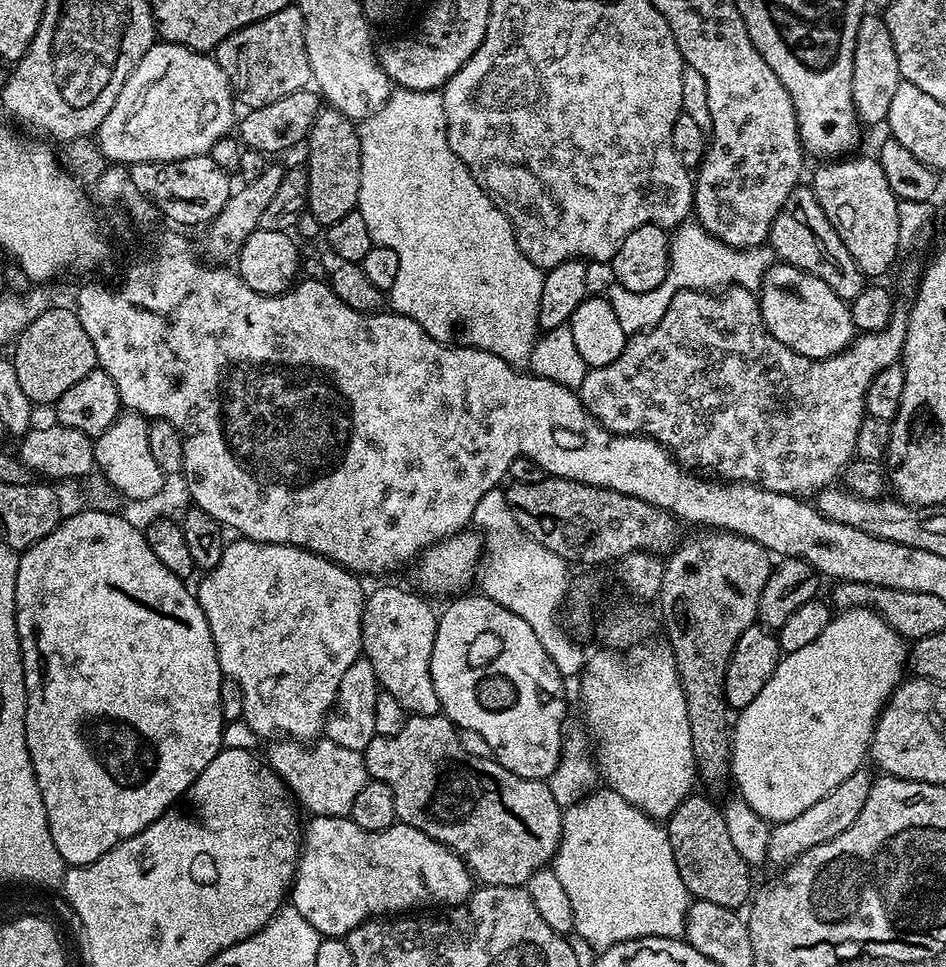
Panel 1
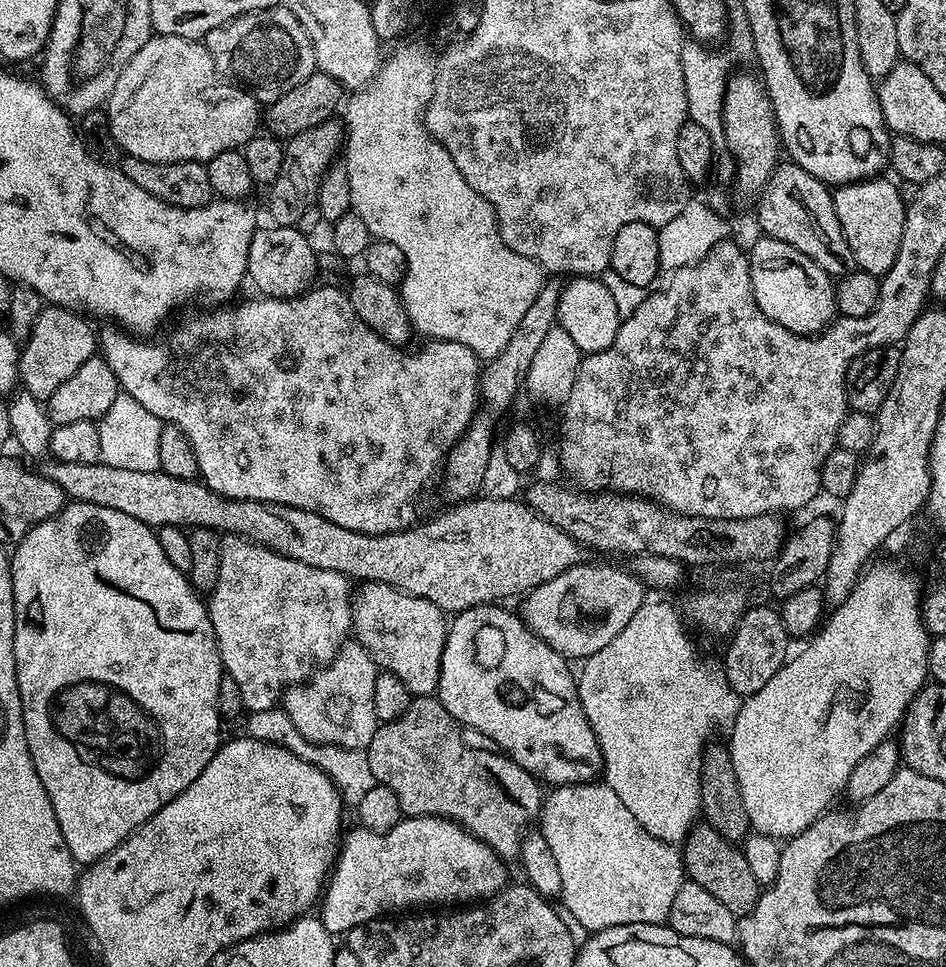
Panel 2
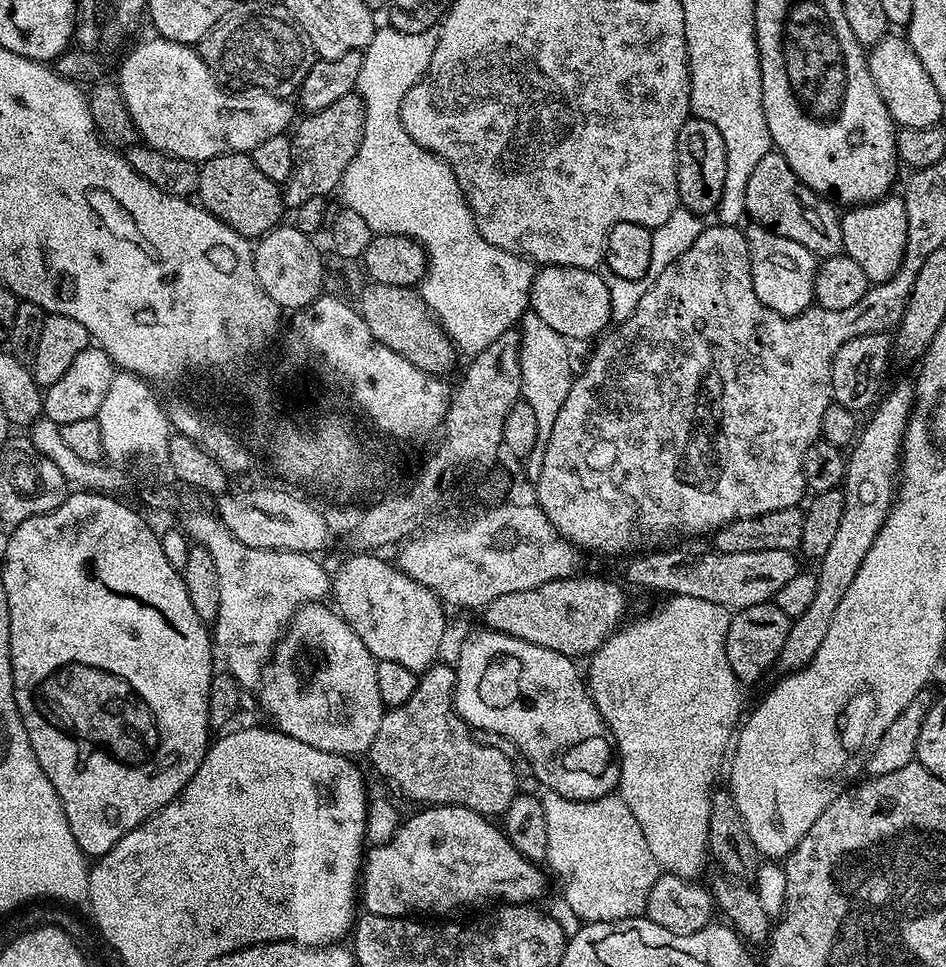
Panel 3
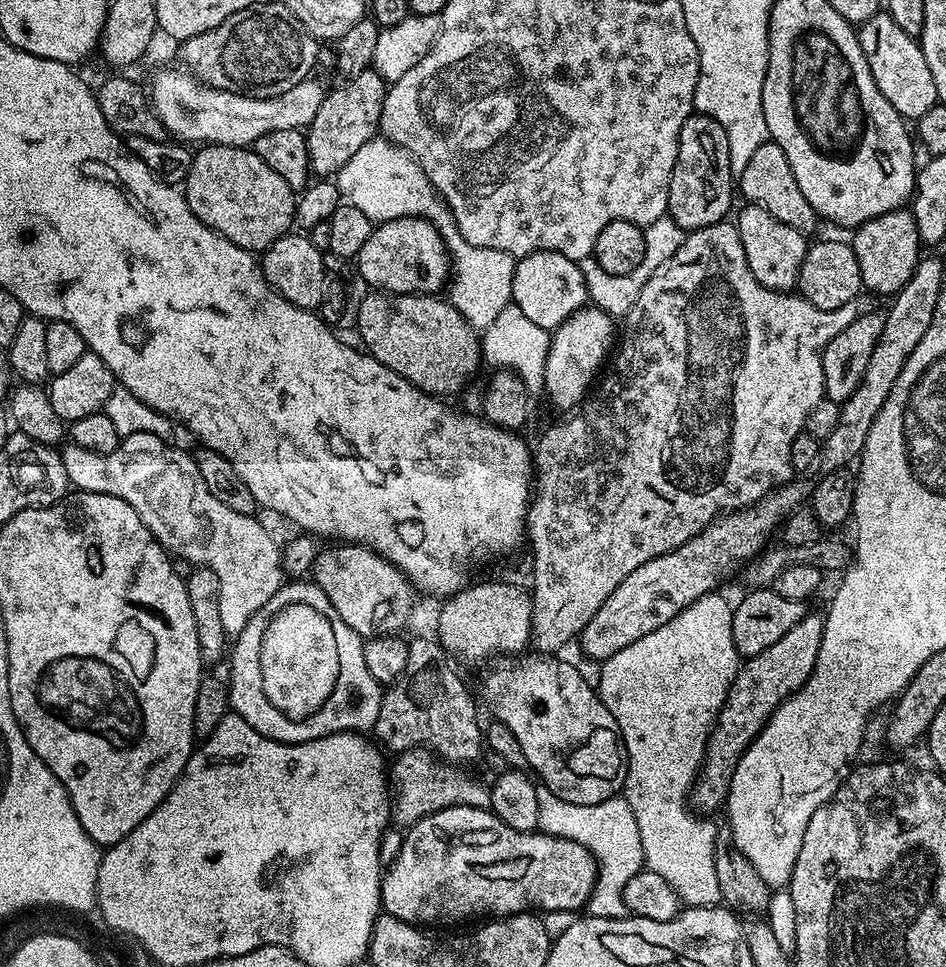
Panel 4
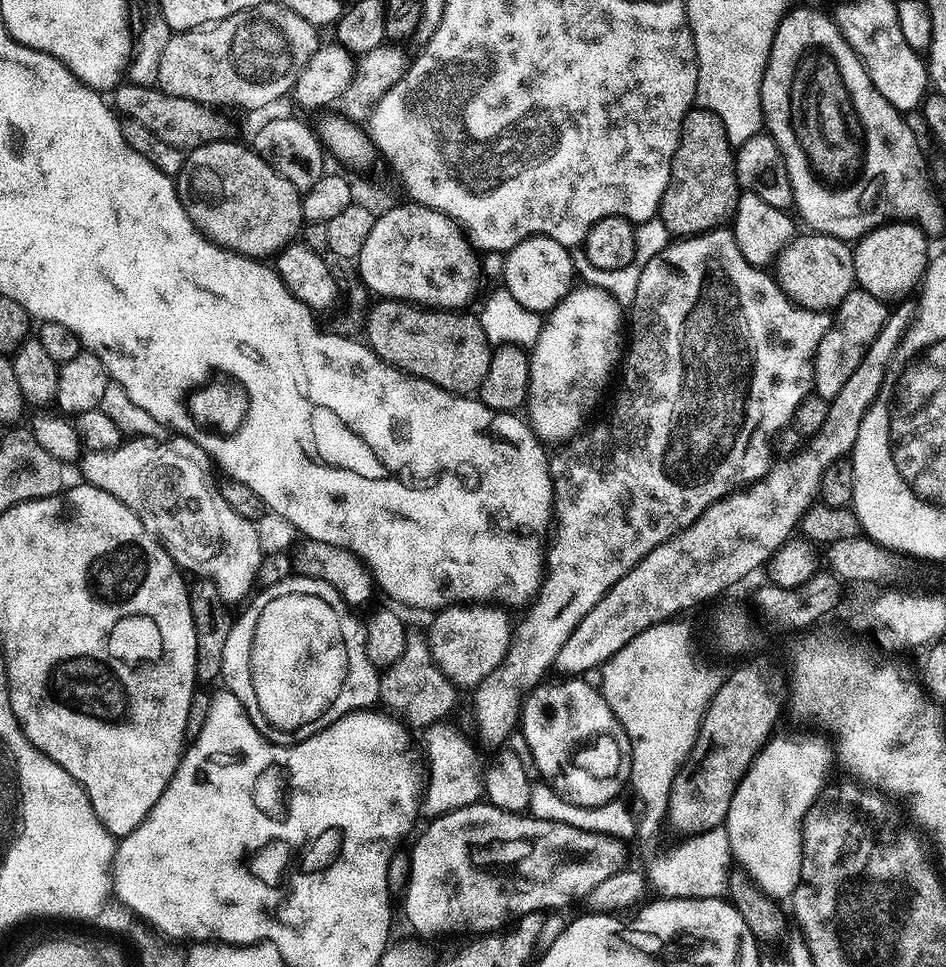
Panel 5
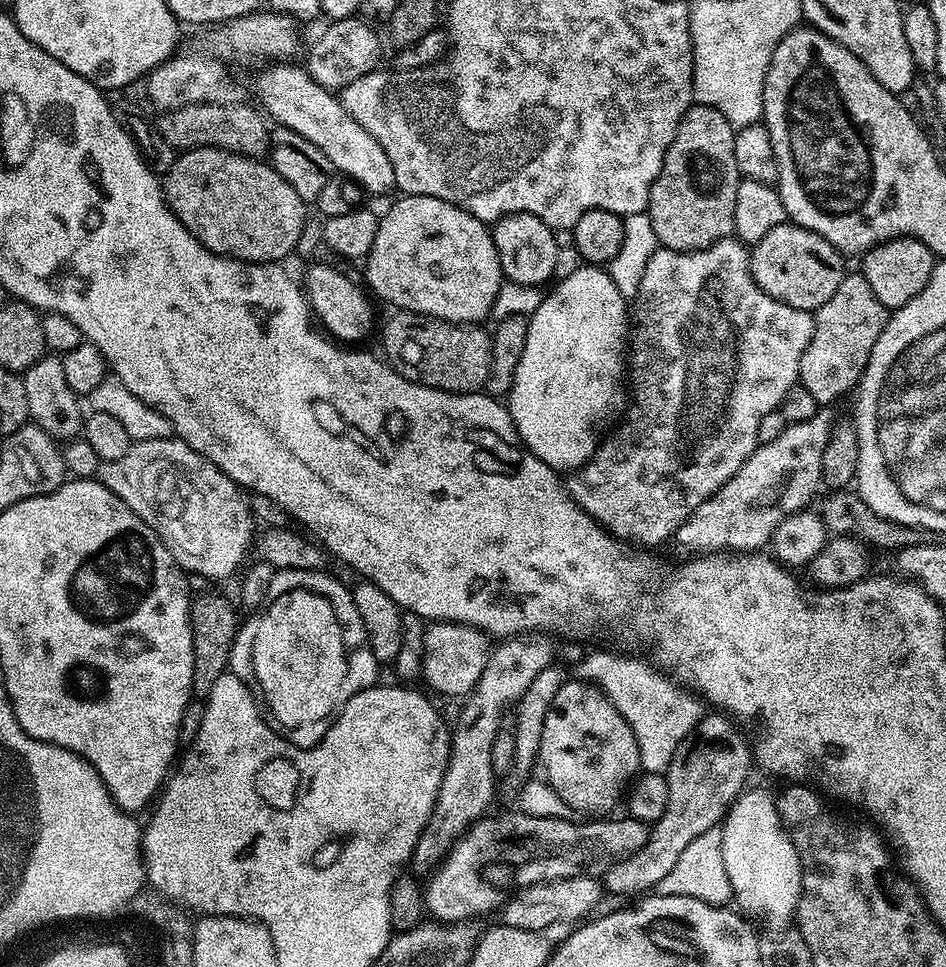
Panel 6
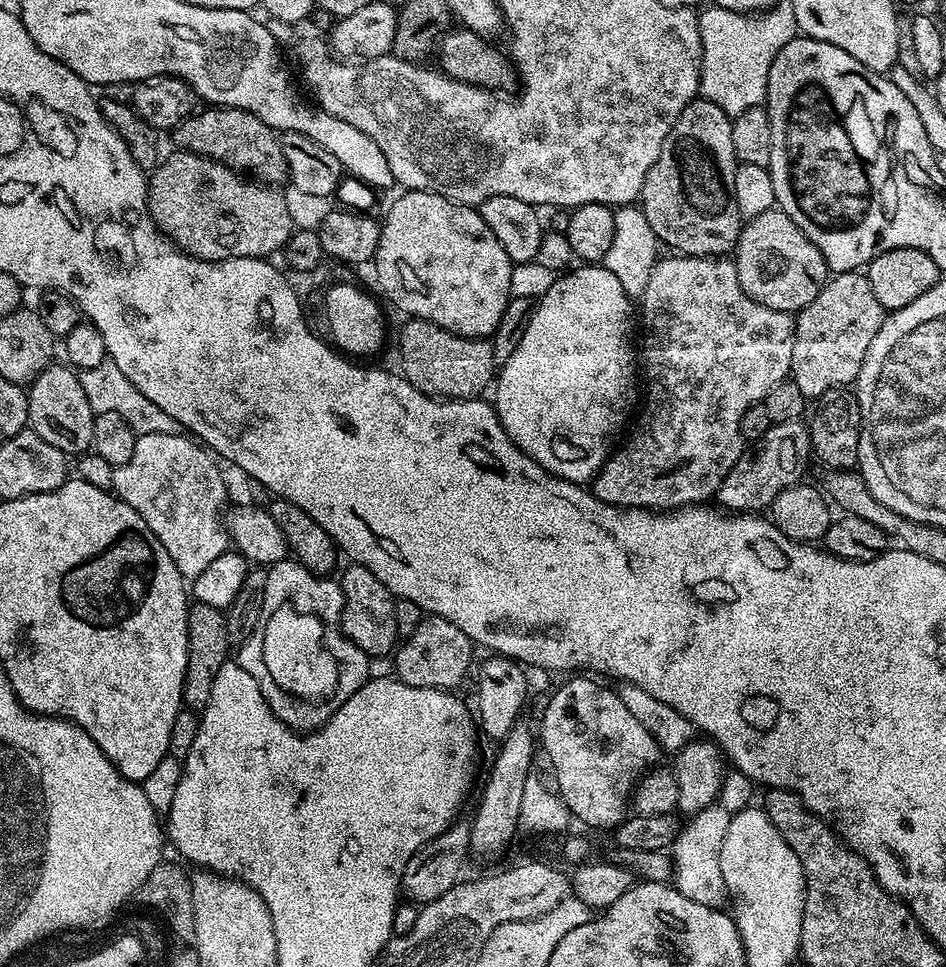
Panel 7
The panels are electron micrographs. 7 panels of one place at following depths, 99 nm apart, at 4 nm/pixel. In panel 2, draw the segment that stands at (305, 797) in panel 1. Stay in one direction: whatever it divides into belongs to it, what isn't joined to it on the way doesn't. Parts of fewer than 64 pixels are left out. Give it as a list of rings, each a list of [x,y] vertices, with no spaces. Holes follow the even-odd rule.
[[[281,707],[251,712],[247,715],[245,733],[254,740],[265,744],[280,745],[290,750],[295,756],[310,762],[318,769],[322,769],[327,776],[335,782],[341,796],[341,801],[350,808],[362,802],[367,791],[376,785],[373,770],[370,767],[369,756],[365,749],[330,746],[329,744],[310,743],[304,735],[300,734],[288,715]]]

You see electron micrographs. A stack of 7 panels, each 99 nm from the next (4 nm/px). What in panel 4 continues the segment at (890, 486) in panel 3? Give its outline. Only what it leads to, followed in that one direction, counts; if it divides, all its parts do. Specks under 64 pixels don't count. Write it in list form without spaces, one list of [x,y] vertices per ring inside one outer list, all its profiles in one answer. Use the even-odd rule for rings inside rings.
[[[809,611],[801,620],[794,622],[794,626],[790,626],[790,630],[786,630],[786,634],[782,634],[782,638],[778,638],[778,642],[774,642],[774,646],[766,646],[766,650],[762,650],[762,654],[747,657],[741,663],[740,672],[730,686],[726,702],[716,719],[716,725],[712,727],[712,733],[708,735],[704,763],[701,764],[700,771],[696,774],[696,780],[692,784],[690,804],[697,813],[712,814],[708,812],[714,811],[719,804],[721,807],[727,801],[730,782],[740,761],[740,755],[748,749],[757,734],[763,730],[764,723],[771,718],[774,709],[788,699],[796,689],[802,687],[808,681],[809,676],[816,671],[816,655],[820,649],[820,639],[823,633],[823,615],[819,611],[817,613]]]

